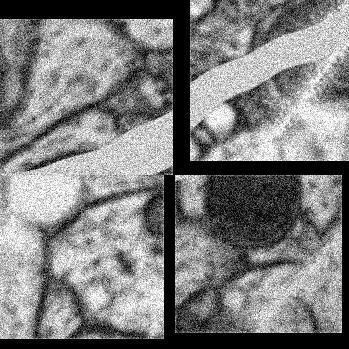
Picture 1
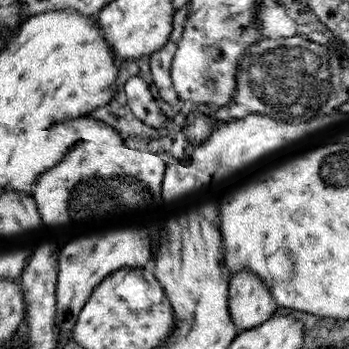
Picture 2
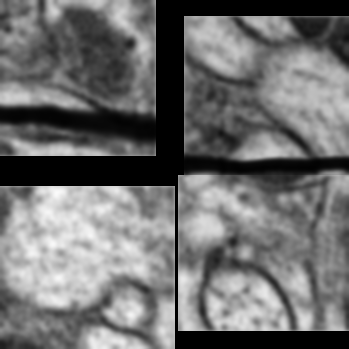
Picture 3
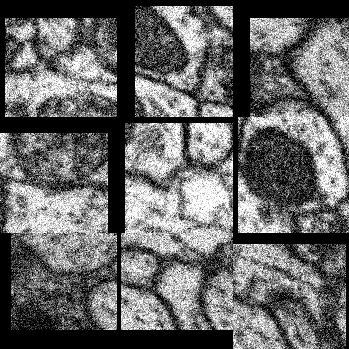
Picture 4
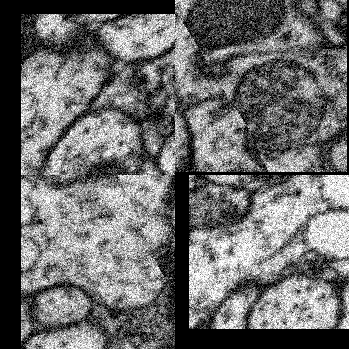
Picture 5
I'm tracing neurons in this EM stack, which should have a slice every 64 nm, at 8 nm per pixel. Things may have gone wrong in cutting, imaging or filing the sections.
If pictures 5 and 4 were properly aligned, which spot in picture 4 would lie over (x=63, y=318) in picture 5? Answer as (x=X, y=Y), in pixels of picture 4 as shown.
(x=137, y=280)

